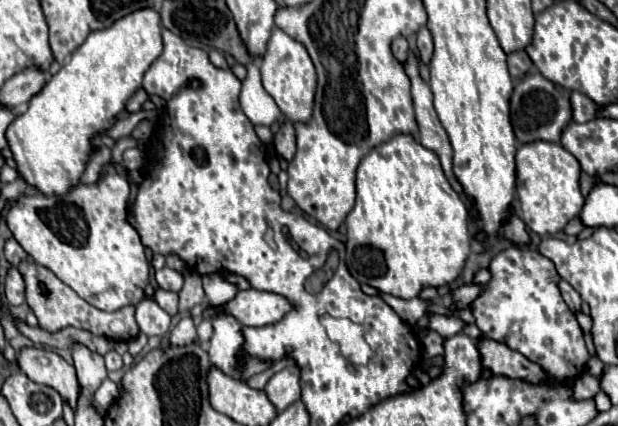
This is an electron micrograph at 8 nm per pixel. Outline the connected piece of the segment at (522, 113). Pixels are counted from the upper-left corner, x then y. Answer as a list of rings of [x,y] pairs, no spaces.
[[[530,71],[514,87],[514,93],[510,99],[510,121],[512,121],[512,129],[518,143],[532,143],[532,141],[558,143],[564,127],[572,121],[570,91],[548,81],[538,71]]]

